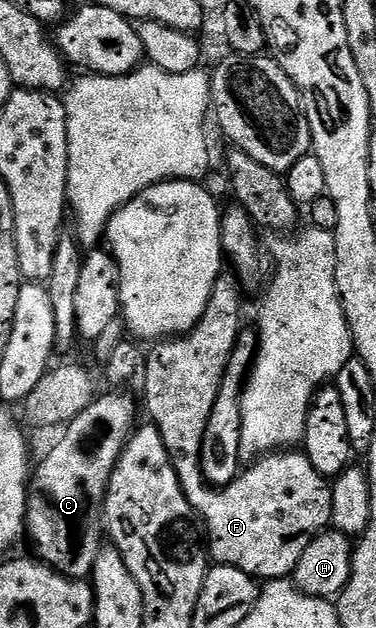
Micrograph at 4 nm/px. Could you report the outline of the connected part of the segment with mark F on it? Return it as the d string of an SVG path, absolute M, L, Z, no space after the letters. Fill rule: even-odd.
M220 275L209 298L209 306L197 327L189 329L181 336L156 343L152 347L155 349L147 352L145 386L141 390L141 396L147 403L147 412L151 415L150 423L161 434L165 450L169 450L173 470L181 482L181 490L205 525L205 532L209 537L210 559L215 564L228 564L266 582L290 577L297 562L301 562L301 554L309 550L309 542L313 542L322 532L332 527L333 494L328 477L317 474L317 470L313 470L313 462L309 462L309 458L299 450L276 450L258 457L248 472L247 469L240 471L238 480L224 488L212 488L203 476L201 444L205 438L209 414L213 414L213 402L217 398L221 378L227 369L227 359L244 323L242 294L244 295L241 285L234 275Z

